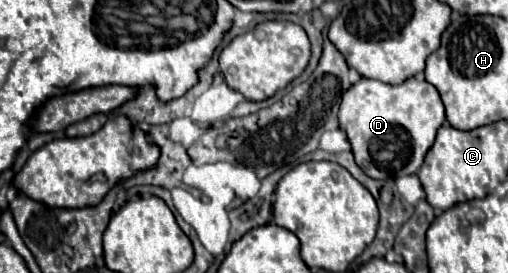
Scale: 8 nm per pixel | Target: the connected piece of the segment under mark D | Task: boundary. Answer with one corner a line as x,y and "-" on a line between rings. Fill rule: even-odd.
360,78
344,96
340,102
338,110
339,125
342,130
346,130
348,140
352,144
352,152
356,156
356,164
376,180
386,180
386,178
398,178
398,176
408,176
416,174
418,168
424,162
424,156
428,148
432,146
438,128
444,124
444,104
438,96
438,90
428,84
426,80
420,78
408,78
406,82
392,86
380,80
368,80

